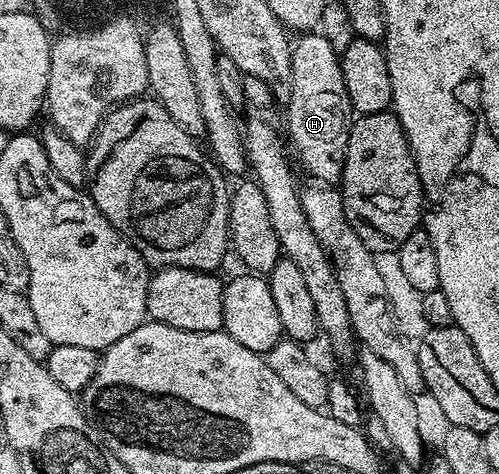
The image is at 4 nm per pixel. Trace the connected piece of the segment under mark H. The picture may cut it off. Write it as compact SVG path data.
M304 34L297 40L300 41L292 44L292 92L286 101L289 136L287 139L290 141L291 151L292 148L296 151L301 166L312 175L309 177L313 181L332 186L339 181L344 169L352 103L348 101L346 94L346 82L342 78L340 69L340 56L336 54L326 38L321 34Z

